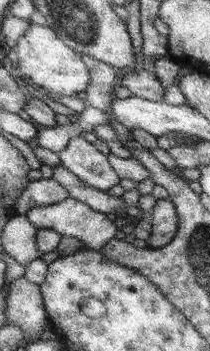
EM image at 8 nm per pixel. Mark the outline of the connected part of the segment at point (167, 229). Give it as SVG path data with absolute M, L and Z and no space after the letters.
M157 199L150 214L152 232L148 238L148 248L165 246L173 240L178 231L178 214L171 199Z

